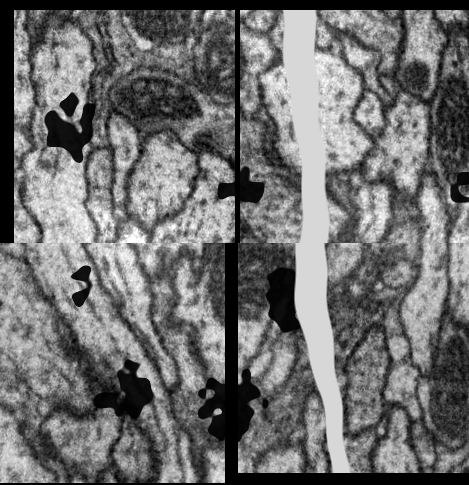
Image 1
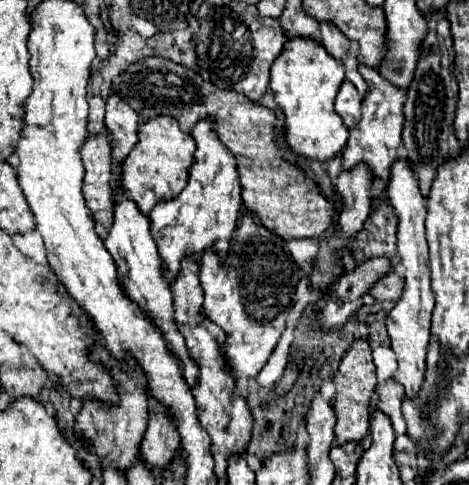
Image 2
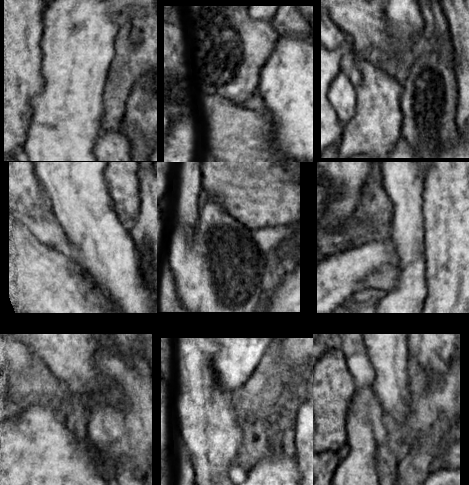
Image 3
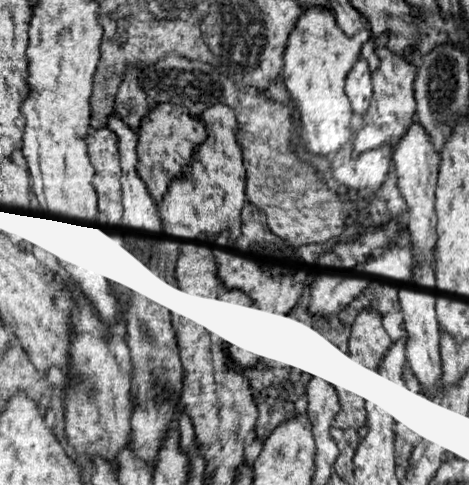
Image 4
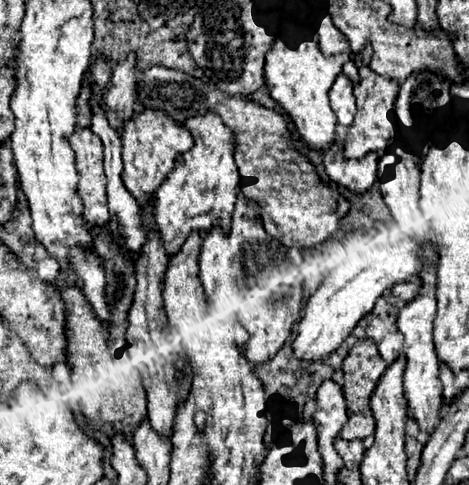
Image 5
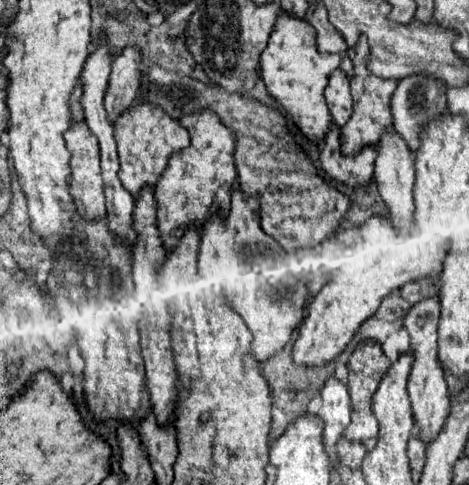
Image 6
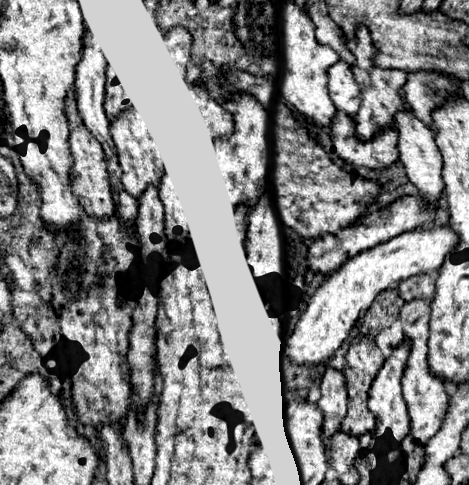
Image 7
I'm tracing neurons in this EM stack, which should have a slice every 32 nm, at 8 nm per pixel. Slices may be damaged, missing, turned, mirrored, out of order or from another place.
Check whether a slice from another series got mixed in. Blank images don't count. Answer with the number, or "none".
none

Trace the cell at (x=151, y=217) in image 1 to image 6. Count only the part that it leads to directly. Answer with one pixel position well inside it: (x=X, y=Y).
(x=147, y=137)

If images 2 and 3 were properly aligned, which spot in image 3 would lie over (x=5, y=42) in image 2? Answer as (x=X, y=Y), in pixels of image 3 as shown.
(x=18, y=42)

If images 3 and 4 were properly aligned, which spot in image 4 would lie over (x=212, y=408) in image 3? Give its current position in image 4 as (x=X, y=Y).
(x=224, y=392)

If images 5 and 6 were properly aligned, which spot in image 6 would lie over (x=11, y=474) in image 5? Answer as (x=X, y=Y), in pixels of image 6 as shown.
(x=15, y=475)

